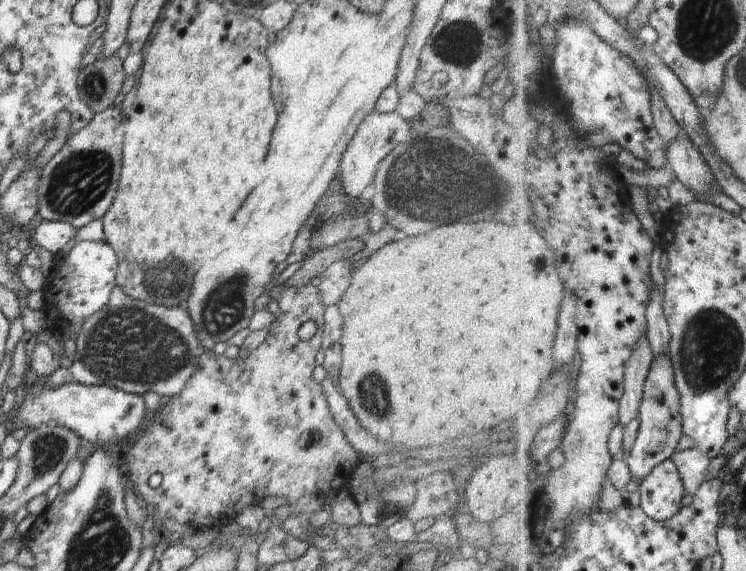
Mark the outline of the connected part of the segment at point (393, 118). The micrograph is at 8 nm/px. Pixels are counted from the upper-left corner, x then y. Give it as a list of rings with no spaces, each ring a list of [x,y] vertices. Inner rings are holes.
[[[370,112],[358,129],[346,152],[341,160],[339,175],[342,176],[342,188],[348,196],[356,198],[358,201],[364,189],[372,184],[376,175],[378,164],[386,157],[396,146],[406,146],[410,143],[412,136],[410,134],[410,124],[395,113]]]

